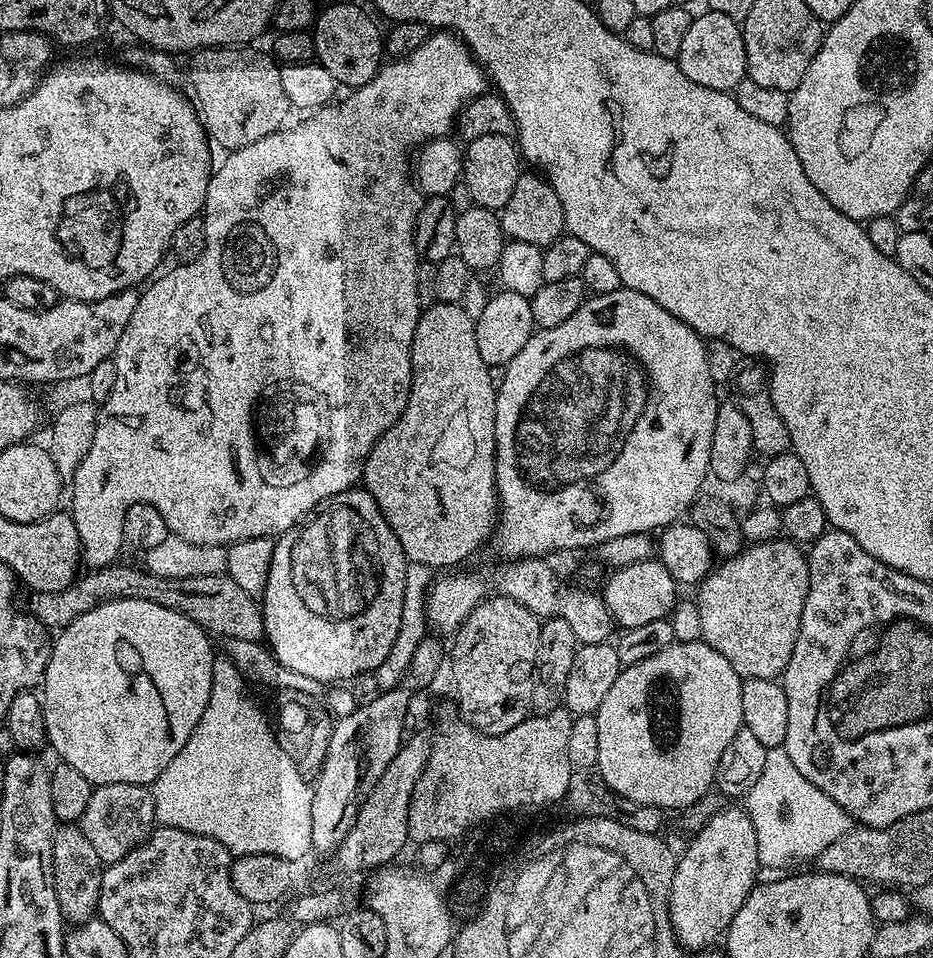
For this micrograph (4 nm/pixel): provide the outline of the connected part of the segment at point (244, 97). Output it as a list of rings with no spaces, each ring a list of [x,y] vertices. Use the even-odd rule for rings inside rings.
[[[225,46],[222,48],[202,48],[191,53],[188,64],[188,80],[192,83],[191,95],[199,111],[200,120],[208,134],[209,141],[225,153],[242,150],[266,134],[274,134],[285,127],[284,120],[290,115],[288,99],[282,87],[281,65],[267,51],[255,52],[252,46]]]

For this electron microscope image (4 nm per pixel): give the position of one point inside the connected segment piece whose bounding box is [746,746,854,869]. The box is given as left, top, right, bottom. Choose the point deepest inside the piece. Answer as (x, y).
(793, 820)

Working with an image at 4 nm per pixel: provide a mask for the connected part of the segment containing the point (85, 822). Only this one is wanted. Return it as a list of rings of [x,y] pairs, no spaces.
[[[102,784],[93,787],[86,814],[82,814],[78,822],[104,866],[126,858],[130,850],[137,848],[152,835],[157,824],[152,789],[143,784]]]

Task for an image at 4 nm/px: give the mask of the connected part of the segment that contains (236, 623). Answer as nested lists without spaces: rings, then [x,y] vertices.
[[[113,562],[105,568],[89,571],[87,573],[89,576],[81,575],[76,583],[61,592],[32,592],[28,604],[26,603],[27,611],[38,622],[42,622],[45,628],[59,630],[70,626],[74,618],[82,618],[82,614],[90,614],[90,610],[106,602],[119,600],[158,602],[158,606],[166,606],[168,610],[184,612],[213,637],[224,636],[225,641],[264,640],[264,609],[261,601],[255,596],[246,594],[246,590],[238,587],[238,582],[234,582],[234,578],[225,573],[167,580],[148,571],[144,566],[135,568],[132,564],[124,563]]]

